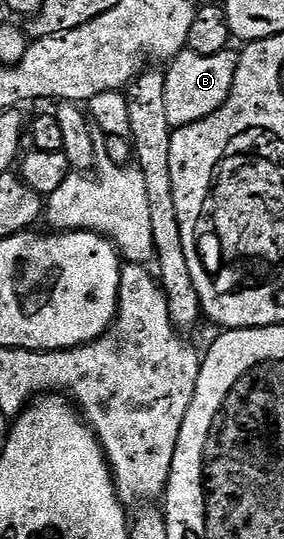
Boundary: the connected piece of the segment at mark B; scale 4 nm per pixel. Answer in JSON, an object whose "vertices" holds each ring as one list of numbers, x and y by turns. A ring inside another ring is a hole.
{"vertices":[[185,49,176,59,170,60,165,67,165,117,169,117,169,125,172,129,193,125,197,121,217,113,217,109,221,109,221,105,225,105,225,101,233,89,233,77,237,73,238,64,238,54,231,49,212,55,202,55]]}

